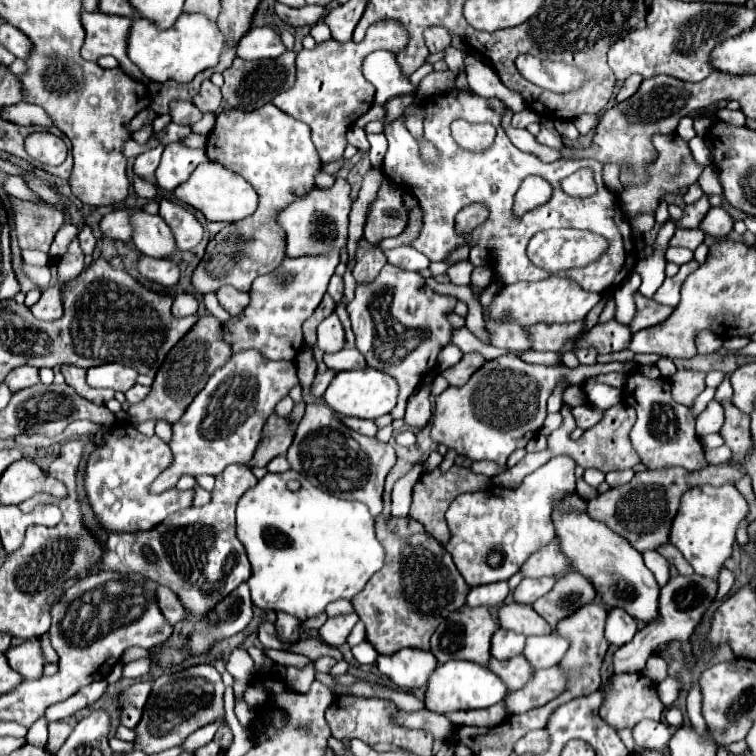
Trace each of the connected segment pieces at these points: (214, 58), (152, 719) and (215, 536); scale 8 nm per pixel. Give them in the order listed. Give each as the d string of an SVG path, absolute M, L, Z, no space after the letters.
M184 13L178 17L178 21L164 31L158 31L150 21L146 19L134 19L128 41L126 41L128 57L130 61L142 69L142 73L150 81L164 83L168 79L174 79L178 83L192 81L200 71L214 67L218 63L218 57L224 49L224 37L218 31L216 23L208 17L202 17L200 13Z
M206 663L160 675L158 679L152 681L152 693L144 705L142 719L134 727L136 733L136 739L132 743L134 749L152 755L182 745L190 733L224 715L222 695L224 683L220 679L220 673Z
M228 465L224 473L216 475L216 483L212 489L212 499L208 505L202 507L188 507L186 511L176 511L170 517L166 517L156 529L150 531L138 531L138 533L122 533L122 535L110 535L104 545L104 553L100 561L94 565L98 571L116 571L116 573L140 573L146 579L168 587L176 597L180 599L182 607L196 619L208 615L218 601L222 601L226 595L230 595L240 583L244 583L250 577L250 563L244 551L244 545L240 545L236 537L236 521L234 511L238 497L242 497L250 487L254 487L258 479L252 475L250 467L246 465Z

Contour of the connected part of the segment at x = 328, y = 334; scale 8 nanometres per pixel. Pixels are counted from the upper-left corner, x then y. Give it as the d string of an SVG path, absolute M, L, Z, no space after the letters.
M336 313L326 317L318 325L318 347L324 353L336 353L344 347L344 329Z

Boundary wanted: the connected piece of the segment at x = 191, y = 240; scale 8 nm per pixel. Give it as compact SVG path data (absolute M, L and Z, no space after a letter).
M162 199L160 201L160 217L172 229L176 245L178 245L180 251L190 251L202 241L204 227L183 206L176 205L176 203L168 201L168 199Z

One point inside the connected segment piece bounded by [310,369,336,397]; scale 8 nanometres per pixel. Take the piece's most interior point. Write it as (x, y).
(322, 381)

